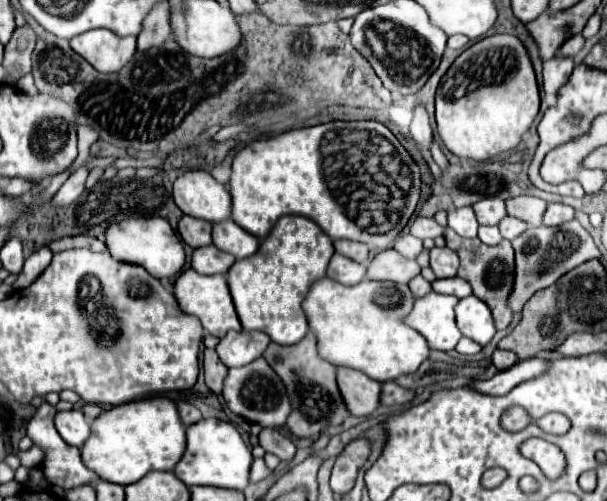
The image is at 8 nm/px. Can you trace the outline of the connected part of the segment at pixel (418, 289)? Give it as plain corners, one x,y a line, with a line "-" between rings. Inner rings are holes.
416,276
416,278
412,278
412,280
408,282
408,286
410,286
410,290
412,290
412,294
414,294
416,298
420,298
420,296
426,296
428,292
432,292
432,286
430,286
430,282
426,282
422,276

